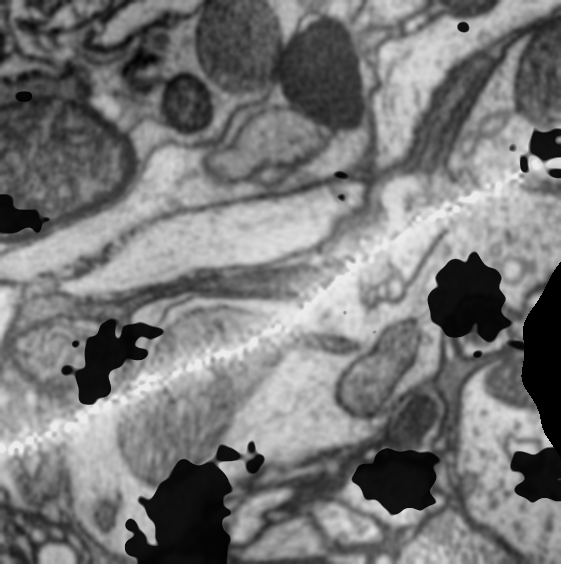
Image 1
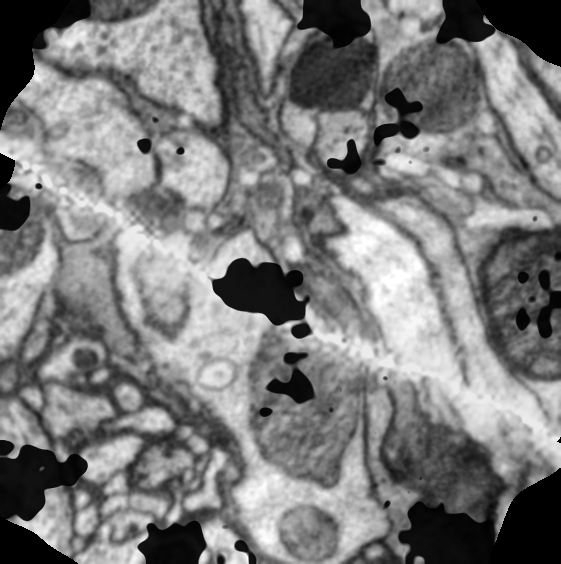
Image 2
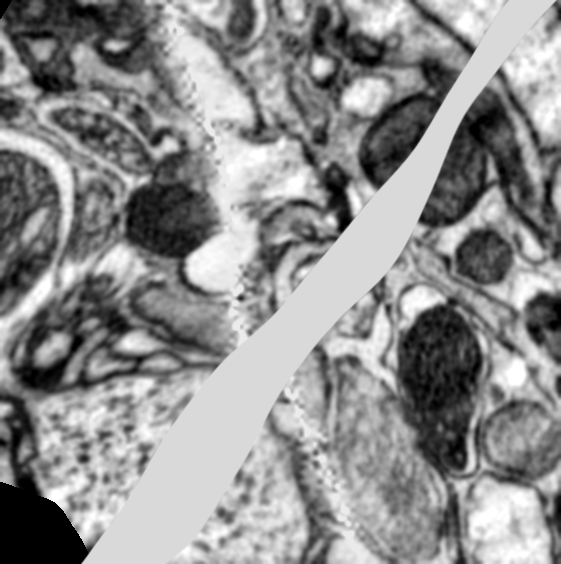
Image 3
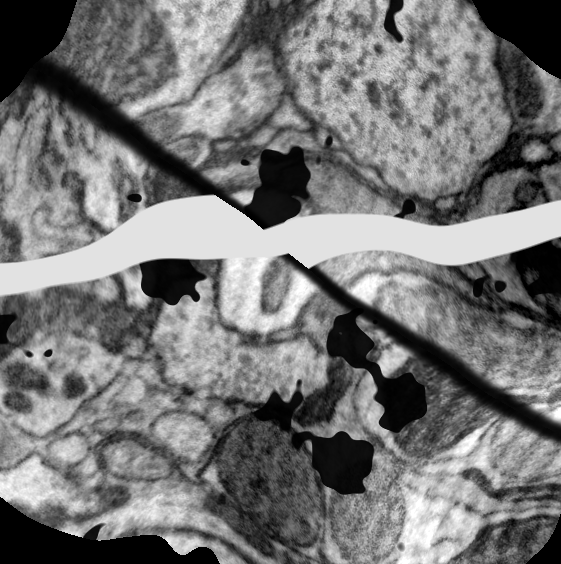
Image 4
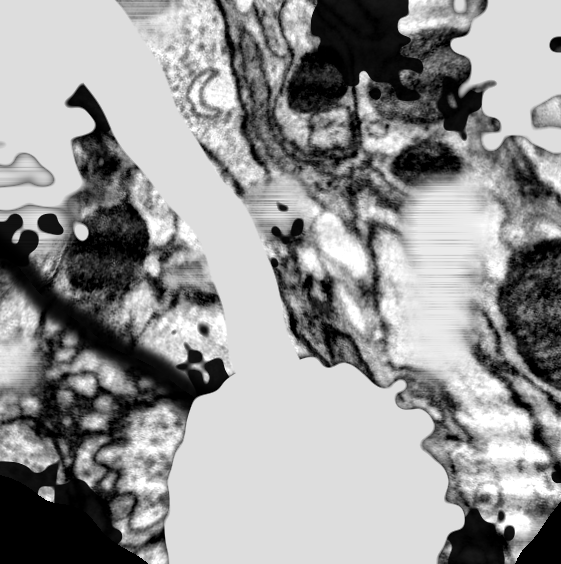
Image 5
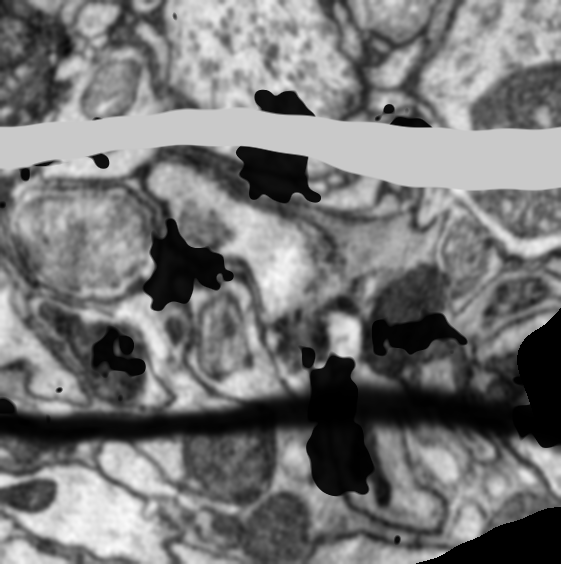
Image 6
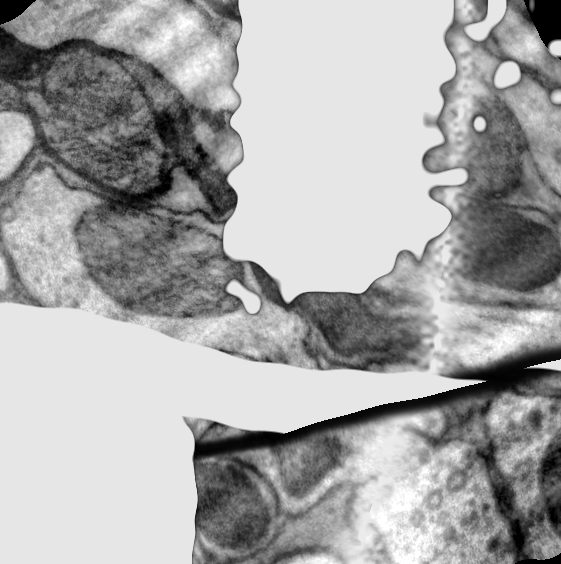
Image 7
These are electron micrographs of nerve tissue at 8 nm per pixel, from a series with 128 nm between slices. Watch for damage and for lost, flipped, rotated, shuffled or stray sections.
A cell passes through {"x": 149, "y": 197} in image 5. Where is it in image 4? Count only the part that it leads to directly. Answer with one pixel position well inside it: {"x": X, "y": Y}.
{"x": 202, "y": 352}

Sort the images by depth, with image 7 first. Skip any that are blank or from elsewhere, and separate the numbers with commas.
7, 1, 2, 5, 6, 3, 4

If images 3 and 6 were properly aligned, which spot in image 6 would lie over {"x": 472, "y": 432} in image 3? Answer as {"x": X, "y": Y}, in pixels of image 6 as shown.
{"x": 58, "y": 352}

